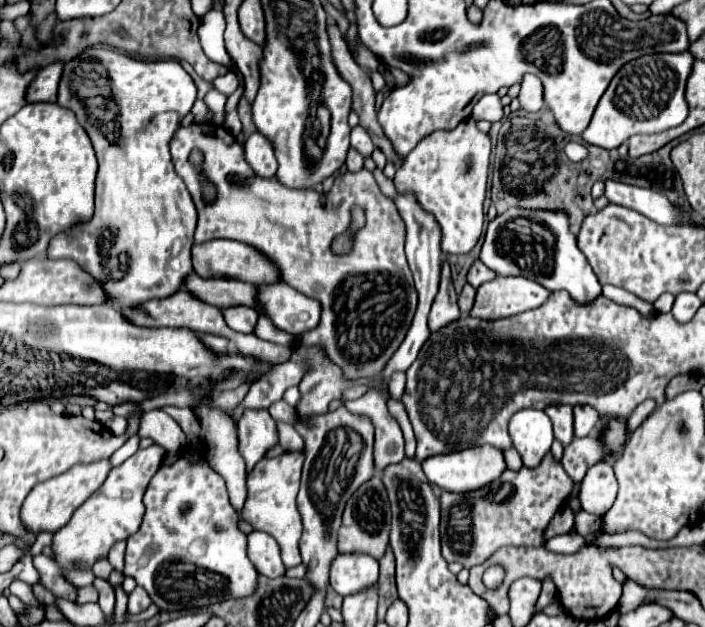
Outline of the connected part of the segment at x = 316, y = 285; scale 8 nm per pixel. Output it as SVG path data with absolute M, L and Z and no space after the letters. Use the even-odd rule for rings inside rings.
M192 123L190 127L180 127L170 141L170 153L172 153L172 163L176 167L176 173L186 183L198 211L194 243L206 243L212 239L232 239L232 241L246 243L258 249L260 253L264 253L264 257L268 257L274 263L274 267L280 269L278 275L282 283L290 285L292 289L300 291L306 297L320 301L322 305L322 317L318 327L296 335L296 345L324 349L326 357L342 369L342 377L346 377L346 381L370 379L382 373L382 369L386 367L386 361L390 361L390 357L396 353L398 345L402 343L402 337L406 337L408 333L410 321L414 317L418 293L406 281L408 267L402 255L402 245L406 237L404 221L396 205L382 195L372 173L362 169L358 173L346 173L342 177L336 177L332 191L326 195L326 207L322 207L320 195L312 189L288 189L280 185L276 177L272 179L256 177L244 159L244 147L236 143L232 133L222 125ZM194 149L198 149L204 155L200 169L196 169L190 161L190 153ZM202 179L206 179L216 187L214 201L204 199ZM356 203L364 205L366 209L366 227L356 233L352 253L338 257L330 251L330 245L334 237L338 237L348 229L350 207Z

